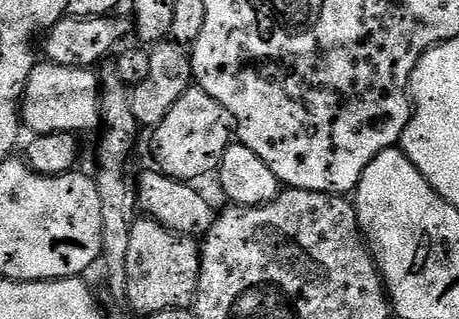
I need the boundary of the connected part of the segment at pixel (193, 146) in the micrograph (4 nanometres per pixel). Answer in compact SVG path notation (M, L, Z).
M190 86L183 94L183 98L179 98L179 102L175 102L175 106L169 111L167 118L152 131L151 136L153 136L153 160L157 163L154 165L172 180L197 182L200 176L212 177L216 173L217 168L221 165L221 159L234 139L235 125L229 119L229 112L223 110L223 106L219 106L219 102L215 102L215 98L211 98L211 94L207 94L196 86Z

